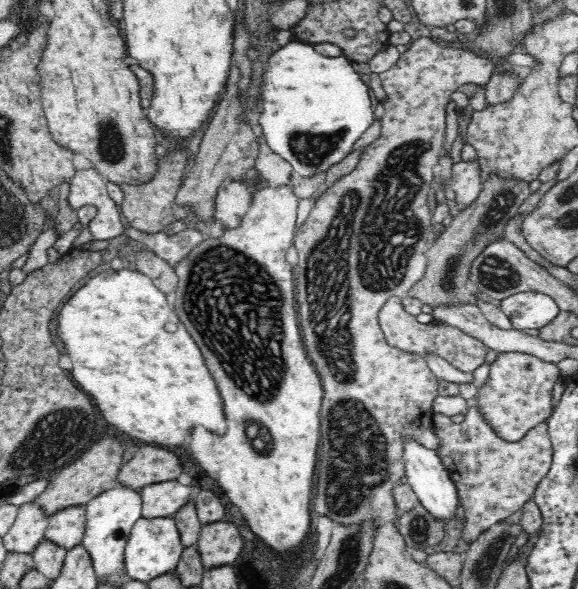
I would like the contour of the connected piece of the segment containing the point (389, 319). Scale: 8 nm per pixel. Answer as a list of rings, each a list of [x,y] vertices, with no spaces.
[[[402,297],[387,299],[379,311],[379,323],[387,343],[400,352],[412,353],[412,355],[417,355],[422,359],[425,359],[427,355],[435,355],[435,357],[441,357],[441,359],[451,363],[453,367],[467,373],[472,373],[477,367],[485,365],[487,353],[489,353],[489,346],[485,345],[485,342],[471,336],[457,326],[437,319],[427,324],[420,323],[416,316],[405,311]]]

